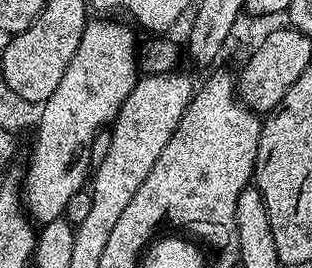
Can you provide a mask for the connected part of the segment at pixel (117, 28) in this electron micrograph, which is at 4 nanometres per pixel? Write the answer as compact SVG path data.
M111 16L92 17L83 30L77 52L73 52L73 60L69 60L69 68L65 68L65 76L61 76L60 84L49 96L49 100L43 103L44 112L37 127L39 143L31 154L31 167L27 170L27 190L25 186L25 209L36 223L52 222L66 215L69 200L88 185L89 167L92 165L91 145L94 144L99 129L102 126L110 127L114 123L129 92L133 92L137 81L136 31L126 24L128 25L126 21L116 20Z

